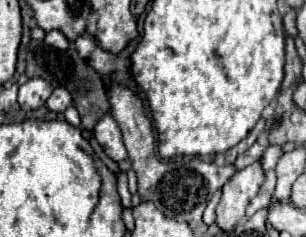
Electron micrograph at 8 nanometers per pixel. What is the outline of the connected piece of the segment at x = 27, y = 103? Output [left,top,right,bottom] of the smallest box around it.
[18,77,52,111]

